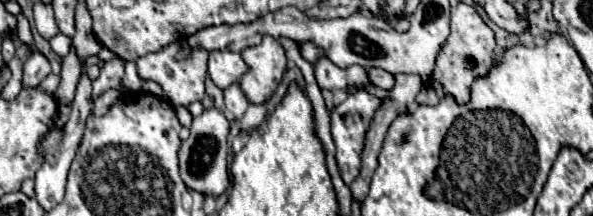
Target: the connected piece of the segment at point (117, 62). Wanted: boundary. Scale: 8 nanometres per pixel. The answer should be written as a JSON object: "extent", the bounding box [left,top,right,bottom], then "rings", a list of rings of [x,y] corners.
{"extent":[92,57,125,99],"rings":[[[115,57],[111,61],[107,61],[101,69],[101,75],[92,82],[92,95],[93,99],[97,99],[105,89],[117,89],[119,87],[119,81],[125,73],[125,59],[121,57]]]}

